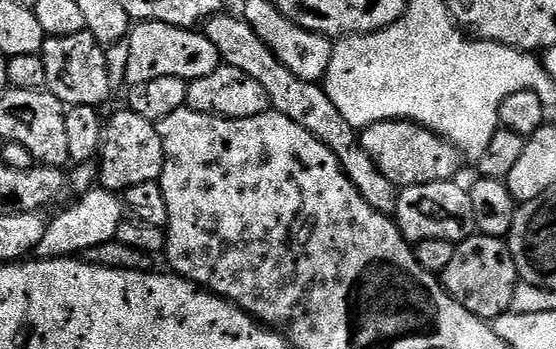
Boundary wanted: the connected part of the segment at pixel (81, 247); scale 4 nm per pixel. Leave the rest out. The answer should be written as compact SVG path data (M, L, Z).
M92 188L74 200L76 202L72 206L65 207L55 219L52 217L48 221L45 236L41 238L41 244L37 244L33 252L36 259L82 256L89 248L97 248L97 244L115 241L117 228L121 228L125 220L122 197L114 190Z

